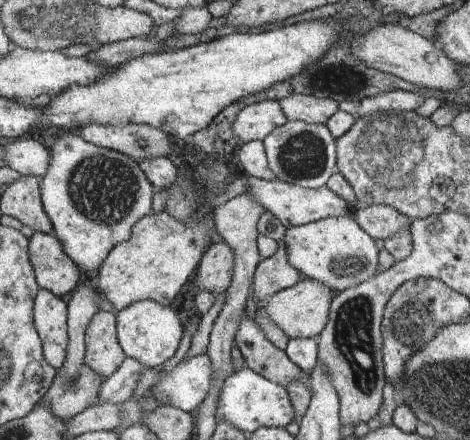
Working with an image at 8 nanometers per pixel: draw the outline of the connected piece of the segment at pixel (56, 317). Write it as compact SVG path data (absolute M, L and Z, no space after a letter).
M40 289L40 294L35 298L35 328L40 333L44 344L44 358L57 370L61 368L67 358L66 344L66 302L52 291Z

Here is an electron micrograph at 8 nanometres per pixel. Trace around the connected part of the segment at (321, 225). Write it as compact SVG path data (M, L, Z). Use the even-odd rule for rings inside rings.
M353 216L323 218L305 225L290 227L282 238L287 246L288 262L303 278L326 283L333 292L358 286L373 277L379 268L379 250L375 239Z

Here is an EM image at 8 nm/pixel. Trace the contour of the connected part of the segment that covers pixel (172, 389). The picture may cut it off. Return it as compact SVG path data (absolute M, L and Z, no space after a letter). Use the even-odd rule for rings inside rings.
M207 353L183 360L149 388L160 402L174 405L189 413L206 400L212 382L212 362Z

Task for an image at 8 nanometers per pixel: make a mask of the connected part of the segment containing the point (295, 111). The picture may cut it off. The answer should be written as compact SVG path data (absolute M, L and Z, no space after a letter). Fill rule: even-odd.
M292 94L284 98L281 104L288 121L304 121L307 123L327 124L327 120L336 111L338 104L334 99L319 99L316 96Z

